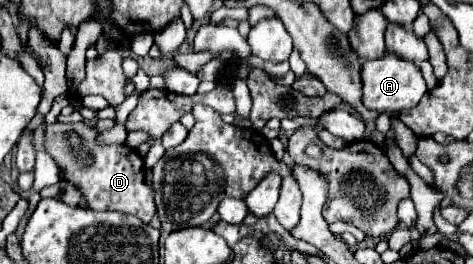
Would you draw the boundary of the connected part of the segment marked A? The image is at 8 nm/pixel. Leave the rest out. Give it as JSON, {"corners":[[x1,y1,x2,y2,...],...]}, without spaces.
{"corners":[[385,54,383,58,365,62,361,66,361,82,363,82,361,102,365,108,375,112,401,112,405,108,413,108,427,92,421,70,409,60,403,60,395,54]]}

